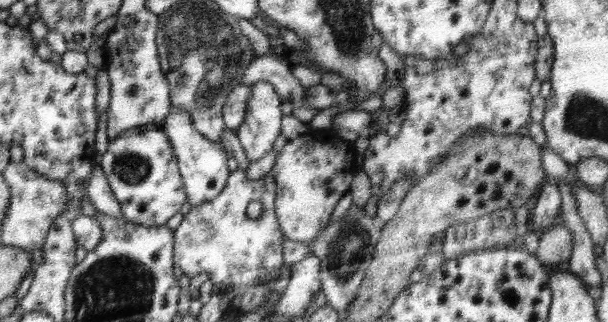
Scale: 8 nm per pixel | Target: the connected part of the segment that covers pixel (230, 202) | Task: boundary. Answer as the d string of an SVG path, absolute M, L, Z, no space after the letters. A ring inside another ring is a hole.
M237 169L229 174L227 184L223 190L207 202L192 205L176 230L173 230L174 264L179 266L183 275L193 279L201 273L209 273L210 280L220 293L233 296L246 293L250 288L257 285L267 285L280 278L280 268L283 266L281 232L276 212L275 198L277 185L273 175L267 173L265 176L249 180L245 169ZM258 200L262 203L262 215L258 218L249 218L246 210L249 202Z

